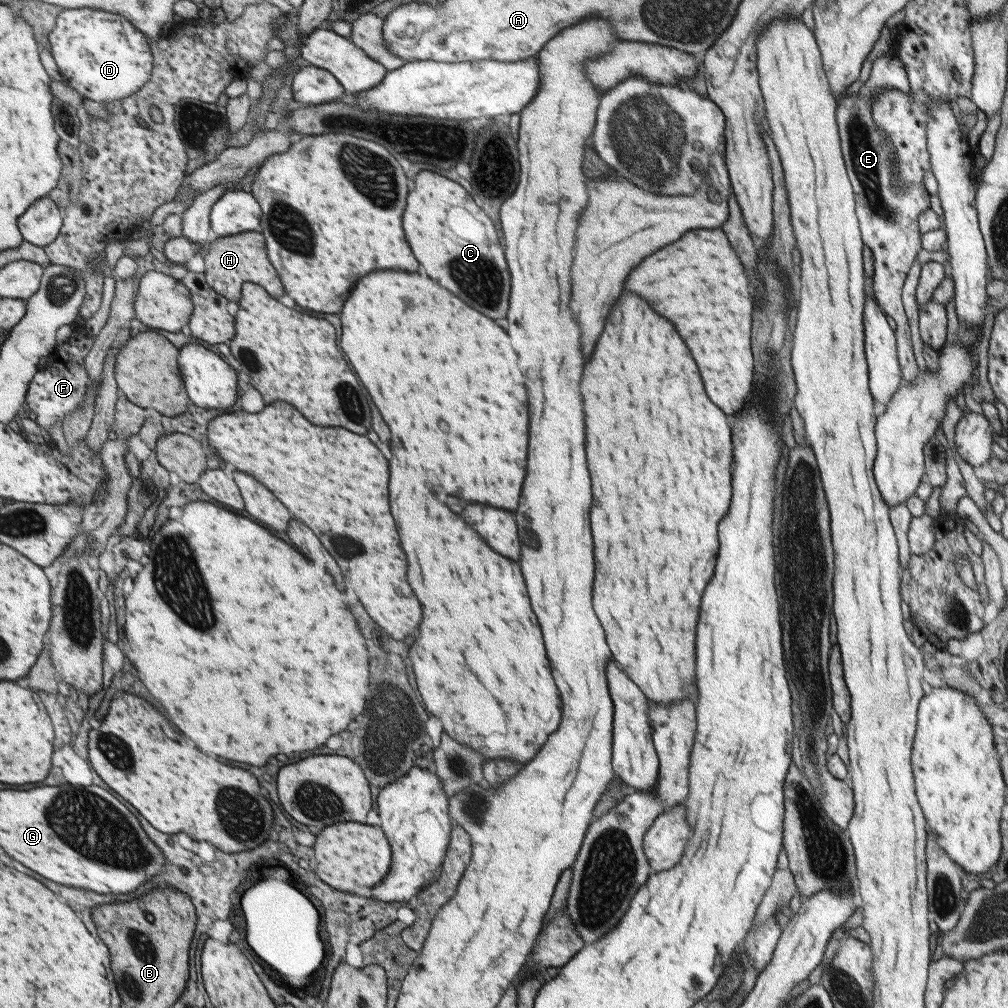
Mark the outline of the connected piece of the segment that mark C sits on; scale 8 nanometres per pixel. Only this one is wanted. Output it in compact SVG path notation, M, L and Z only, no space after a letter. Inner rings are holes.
M421 170L413 180L413 190L407 194L401 220L405 220L409 248L413 248L413 256L421 260L423 272L431 280L437 280L437 284L461 296L461 300L477 308L477 312L485 312L489 318L505 318L509 272L497 232L485 212L473 204L471 196L459 184Z

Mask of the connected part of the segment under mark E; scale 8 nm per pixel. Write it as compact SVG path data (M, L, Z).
M858 93L855 94L851 94L851 96L846 96L846 98L842 98L841 102L837 102L837 108L835 108L835 122L837 124L837 133L838 133L838 138L839 138L839 144L841 144L841 154L843 154L843 162L845 162L845 170L847 172L847 176L849 178L849 182L851 184L851 188L853 188L853 201L854 201L854 213L855 216L857 216L857 222L858 222L858 226L859 226L859 232L861 234L861 240L863 240L863 244L868 245L869 250L872 254L872 258L873 258L873 276L872 276L872 287L873 287L873 296L875 296L875 300L877 301L877 304L880 305L880 307L882 309L884 309L885 313L887 313L887 315L889 315L890 317L893 317L894 323L897 324L897 330L896 330L896 350L897 350L897 356L899 357L900 360L900 366L901 369L903 370L903 374L905 377L905 381L913 381L913 379L915 379L915 375L917 375L917 371L919 371L919 369L917 368L917 364L915 364L915 358L913 358L913 352L912 352L912 348L911 348L911 340L910 340L910 334L909 334L909 324L907 324L907 316L905 316L904 310L902 308L902 302L901 302L901 285L903 285L903 281L905 280L905 275L908 274L909 272L909 266L911 266L911 263L915 260L917 253L921 250L921 246L920 246L920 234L917 228L917 218L919 216L919 213L924 212L925 210L927 210L927 204L929 204L930 202L927 202L927 192L925 192L925 190L923 190L923 188L921 188L921 186L917 186L917 185L911 185L911 187L905 187L905 189L901 190L901 187L895 187L895 185L893 185L892 182L892 175L893 175L893 164L895 164L895 151L893 151L893 145L892 142L890 142L890 138L888 138L888 136L886 136L886 133L884 132L884 130L881 130L880 128L877 127L877 124L875 124L875 121L873 121L872 118L872 108L873 108L873 101L872 98L873 96L875 96L875 94L879 94L879 93L873 93L873 95L871 95L870 98L859 98Z

